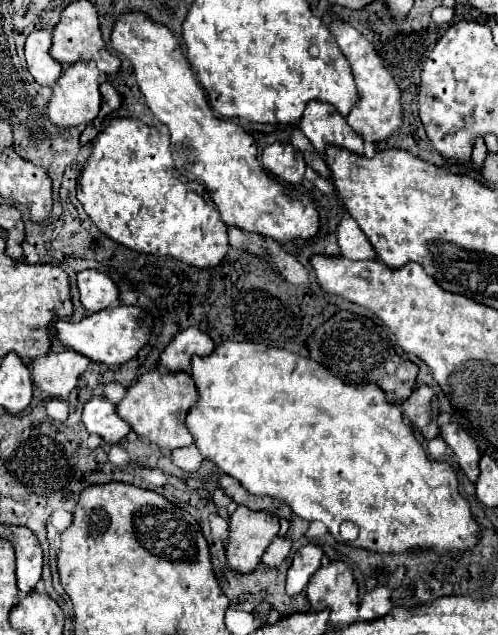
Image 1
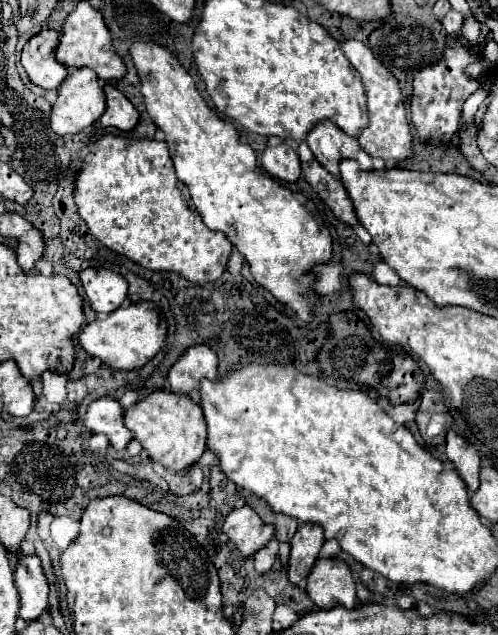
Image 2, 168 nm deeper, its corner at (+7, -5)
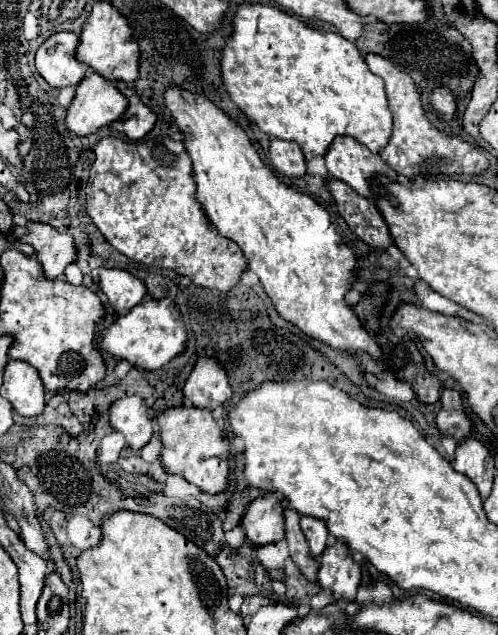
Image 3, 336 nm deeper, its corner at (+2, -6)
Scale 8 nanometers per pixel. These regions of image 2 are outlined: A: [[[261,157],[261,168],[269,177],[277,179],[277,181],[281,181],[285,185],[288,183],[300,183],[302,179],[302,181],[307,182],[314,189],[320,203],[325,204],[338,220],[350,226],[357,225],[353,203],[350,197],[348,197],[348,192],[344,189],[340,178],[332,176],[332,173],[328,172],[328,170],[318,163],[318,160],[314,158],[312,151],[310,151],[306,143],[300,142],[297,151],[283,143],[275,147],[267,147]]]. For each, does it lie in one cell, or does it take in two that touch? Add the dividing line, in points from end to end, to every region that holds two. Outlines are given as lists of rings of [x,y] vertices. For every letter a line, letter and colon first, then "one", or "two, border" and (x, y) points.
A: two, border (297, 151), (300, 165), (302, 178)

